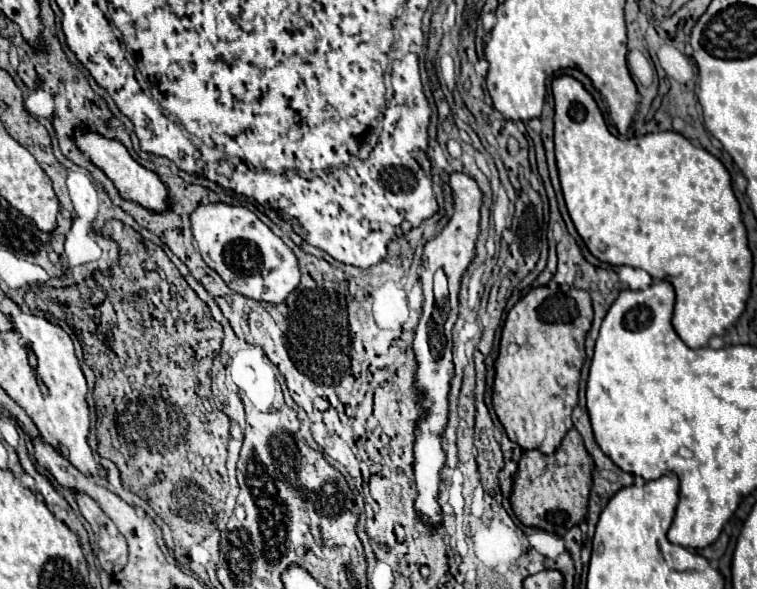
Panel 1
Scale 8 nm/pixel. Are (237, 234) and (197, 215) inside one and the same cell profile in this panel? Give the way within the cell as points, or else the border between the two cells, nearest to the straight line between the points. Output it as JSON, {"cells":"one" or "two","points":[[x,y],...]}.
{"cells":"one","points":[[217,224]]}

